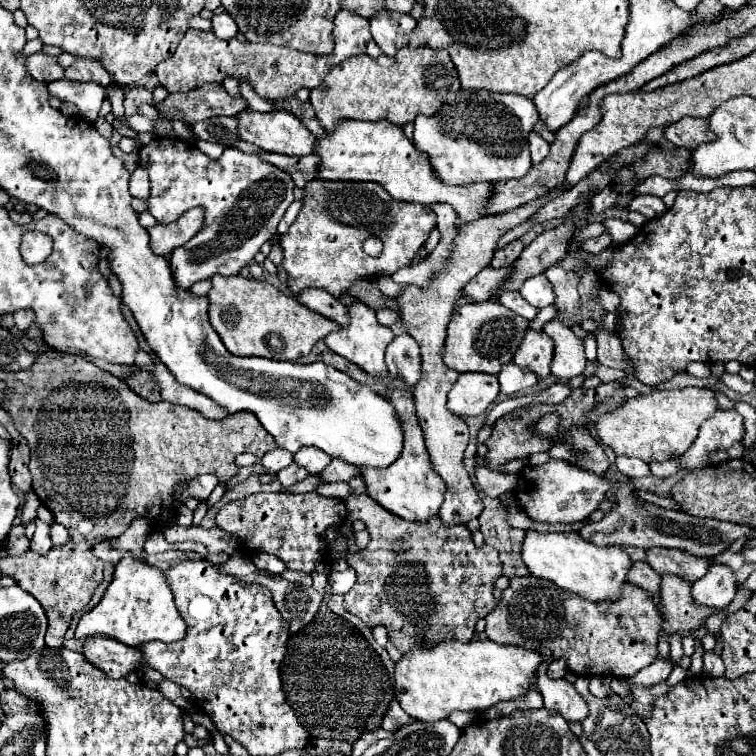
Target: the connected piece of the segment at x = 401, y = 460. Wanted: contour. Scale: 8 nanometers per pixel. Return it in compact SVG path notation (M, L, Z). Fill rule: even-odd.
M393 390L387 394L387 400L395 406L395 410L403 422L405 448L403 448L401 456L397 458L397 462L393 462L393 466L385 468L385 470L373 470L373 468L361 470L365 474L367 494L379 506L383 506L387 512L391 512L403 520L425 524L427 520L437 516L441 502L443 502L445 484L441 482L441 478L437 478L437 474L433 474L433 466L429 466L429 454L425 450L425 440L423 440L423 434L419 430L417 418L415 418L413 394L403 392L403 390Z

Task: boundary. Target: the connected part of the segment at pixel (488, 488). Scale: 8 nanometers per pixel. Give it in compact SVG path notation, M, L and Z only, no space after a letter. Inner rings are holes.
M479 466L475 476L477 476L481 490L491 498L499 498L505 492L517 490L517 474L501 474L501 472L493 472L485 466Z

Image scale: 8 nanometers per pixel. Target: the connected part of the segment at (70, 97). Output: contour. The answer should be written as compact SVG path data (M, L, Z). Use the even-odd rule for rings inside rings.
M61 78L61 80L49 82L47 90L49 90L49 96L59 98L61 102L75 104L87 122L93 124L97 120L97 114L99 114L103 96L105 96L103 86L95 86L93 82L83 84L83 82L73 82L73 80Z

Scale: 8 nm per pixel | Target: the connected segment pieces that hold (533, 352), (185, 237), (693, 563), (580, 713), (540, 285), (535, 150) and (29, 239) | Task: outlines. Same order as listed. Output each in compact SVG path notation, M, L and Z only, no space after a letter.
M527 330L521 346L515 354L515 364L527 370L533 370L541 380L551 376L551 358L553 358L553 340L545 332Z
M191 208L185 214L179 216L179 220L171 224L155 224L147 228L151 236L151 250L155 254L171 254L175 248L183 246L189 242L199 228L203 226L203 210L201 208Z
M653 548L647 550L647 560L651 568L659 574L673 574L683 578L685 582L693 584L701 580L707 572L707 558L691 556L689 552L669 550L669 548Z
M541 668L541 674L537 678L537 688L543 696L543 704L547 710L555 710L561 714L567 722L583 722L589 714L587 702L579 696L573 684L569 684L565 678L553 680L547 676L545 668Z
M539 274L539 276L533 276L529 278L523 286L521 286L521 296L531 304L535 306L537 310L553 304L553 286L551 282L545 278L545 274Z
M531 132L531 136L529 136L529 148L531 148L533 164L539 164L549 154L549 144L539 134L535 134L535 132Z
M29 231L23 235L20 252L25 256L25 262L37 264L44 262L52 252L53 240L42 237L40 233Z

